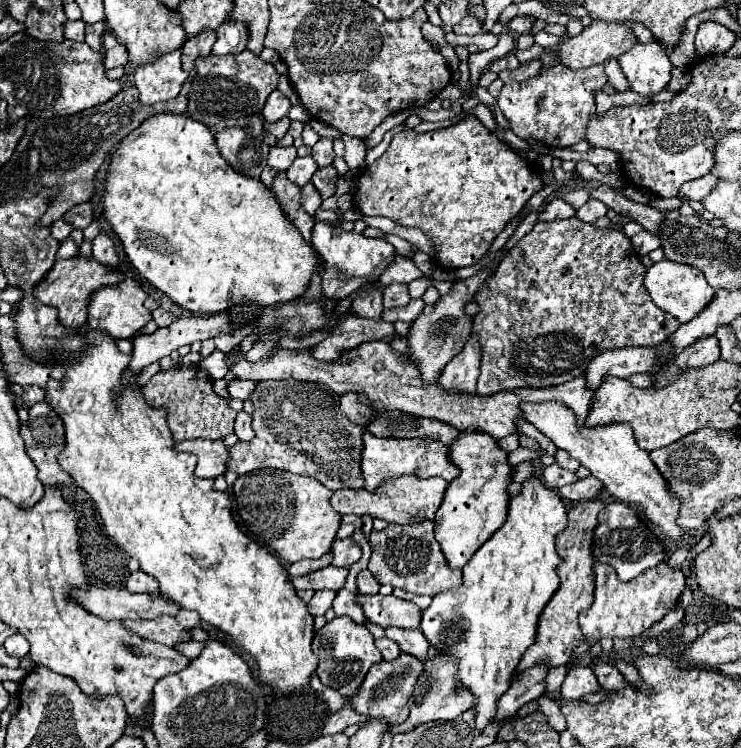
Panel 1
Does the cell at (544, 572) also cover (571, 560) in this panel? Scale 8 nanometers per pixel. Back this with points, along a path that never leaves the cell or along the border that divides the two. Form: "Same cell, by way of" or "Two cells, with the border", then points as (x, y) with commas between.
Two cells, with the border (542, 612), (561, 586), (561, 578), (557, 569), (562, 563), (562, 559), (557, 553), (555, 539), (564, 530), (567, 521)

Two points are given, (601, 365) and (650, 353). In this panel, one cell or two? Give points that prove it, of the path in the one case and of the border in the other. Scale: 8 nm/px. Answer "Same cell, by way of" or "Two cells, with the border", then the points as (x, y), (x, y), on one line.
Same cell, by way of (637, 352)

